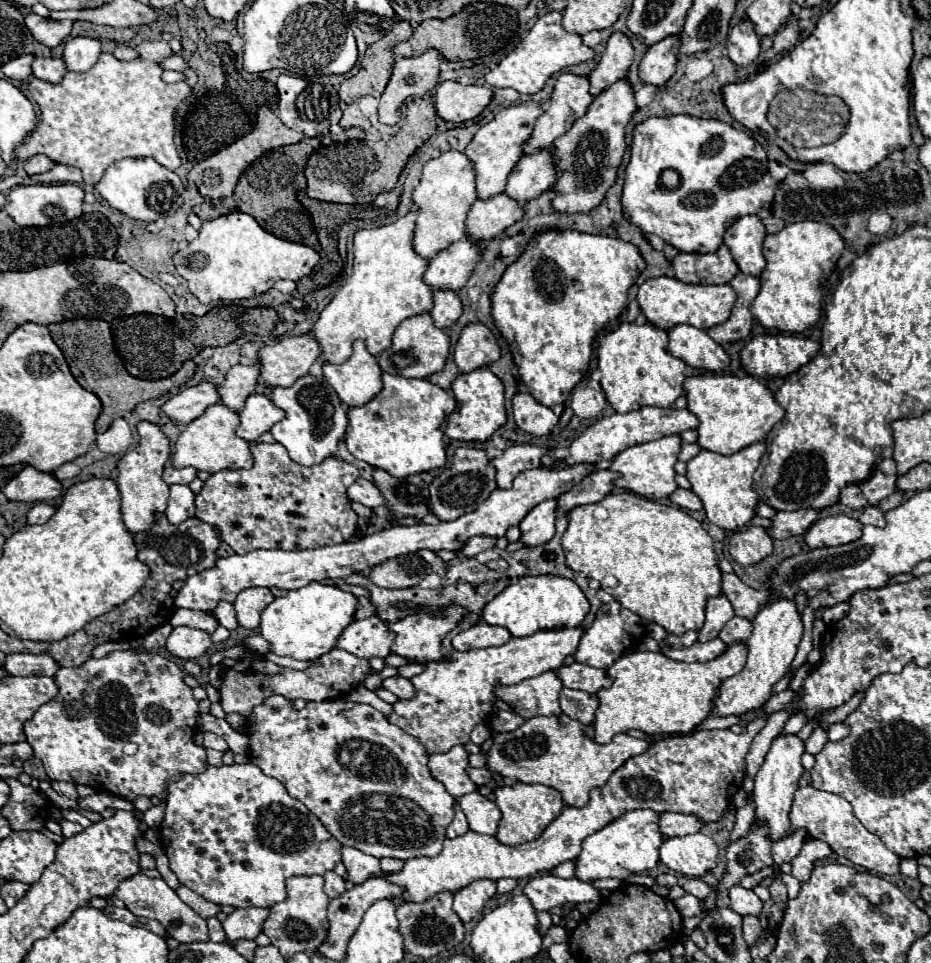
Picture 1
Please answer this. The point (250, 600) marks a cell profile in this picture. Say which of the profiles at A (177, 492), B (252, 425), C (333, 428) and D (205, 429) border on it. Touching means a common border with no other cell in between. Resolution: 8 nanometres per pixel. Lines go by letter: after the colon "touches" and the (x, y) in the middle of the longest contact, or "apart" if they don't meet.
A: apart
B: apart
C: apart
D: apart

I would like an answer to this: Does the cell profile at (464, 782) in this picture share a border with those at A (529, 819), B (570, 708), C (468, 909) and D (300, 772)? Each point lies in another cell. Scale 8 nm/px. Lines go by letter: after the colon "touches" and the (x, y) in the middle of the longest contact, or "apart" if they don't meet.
A: apart
B: apart
C: apart
D: touches (438, 779)

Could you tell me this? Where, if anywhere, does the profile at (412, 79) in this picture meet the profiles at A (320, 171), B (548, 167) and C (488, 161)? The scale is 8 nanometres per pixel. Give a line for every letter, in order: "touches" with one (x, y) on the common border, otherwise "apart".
A: touches (406, 100)
B: apart
C: apart

